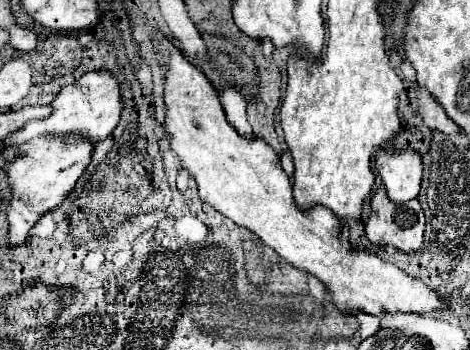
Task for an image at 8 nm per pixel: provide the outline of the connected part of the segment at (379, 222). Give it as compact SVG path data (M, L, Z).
M379 189L371 199L371 215L365 221L365 235L373 245L393 245L399 251L419 251L423 247L425 215L417 199L405 205L395 205L385 197L385 189Z

